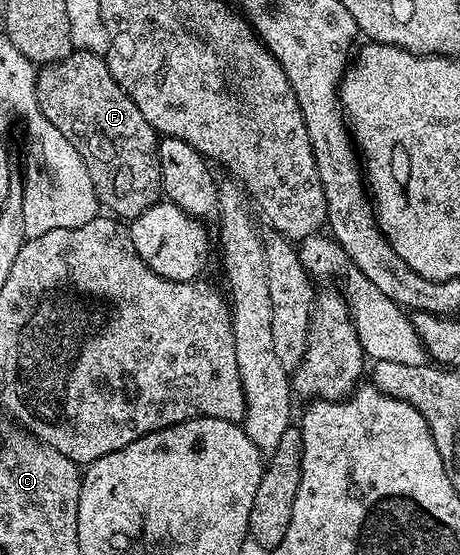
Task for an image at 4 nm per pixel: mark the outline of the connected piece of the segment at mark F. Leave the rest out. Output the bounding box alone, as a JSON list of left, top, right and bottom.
[36,50,162,221]

